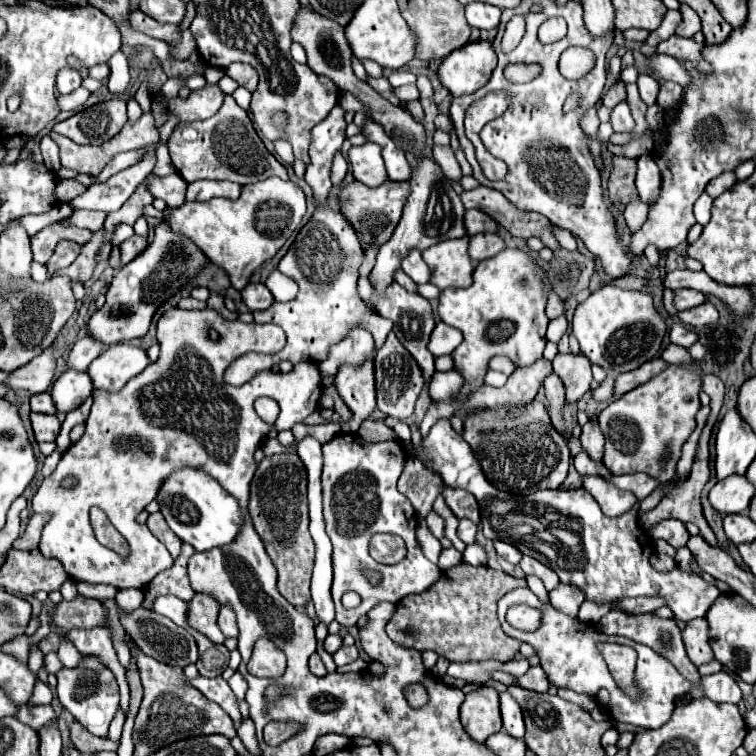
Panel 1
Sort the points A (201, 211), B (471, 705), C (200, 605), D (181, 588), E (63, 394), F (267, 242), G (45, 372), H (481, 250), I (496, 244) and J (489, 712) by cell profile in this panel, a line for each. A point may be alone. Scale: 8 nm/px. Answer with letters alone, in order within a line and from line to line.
A F
B J
C
D
E
G
H I

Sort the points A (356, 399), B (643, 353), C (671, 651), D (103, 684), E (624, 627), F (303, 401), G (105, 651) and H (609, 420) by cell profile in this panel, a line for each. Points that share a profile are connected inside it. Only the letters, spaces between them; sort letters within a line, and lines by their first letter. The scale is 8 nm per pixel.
A
B
C E
D
F
G
H

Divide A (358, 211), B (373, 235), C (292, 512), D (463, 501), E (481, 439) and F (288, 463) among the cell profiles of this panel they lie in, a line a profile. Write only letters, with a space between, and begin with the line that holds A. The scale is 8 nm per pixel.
A B
C F
D
E

